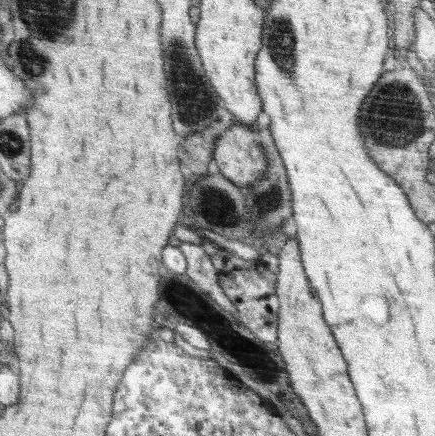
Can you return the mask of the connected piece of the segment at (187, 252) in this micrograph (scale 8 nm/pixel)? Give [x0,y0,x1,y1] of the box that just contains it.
[177,241,237,316]

